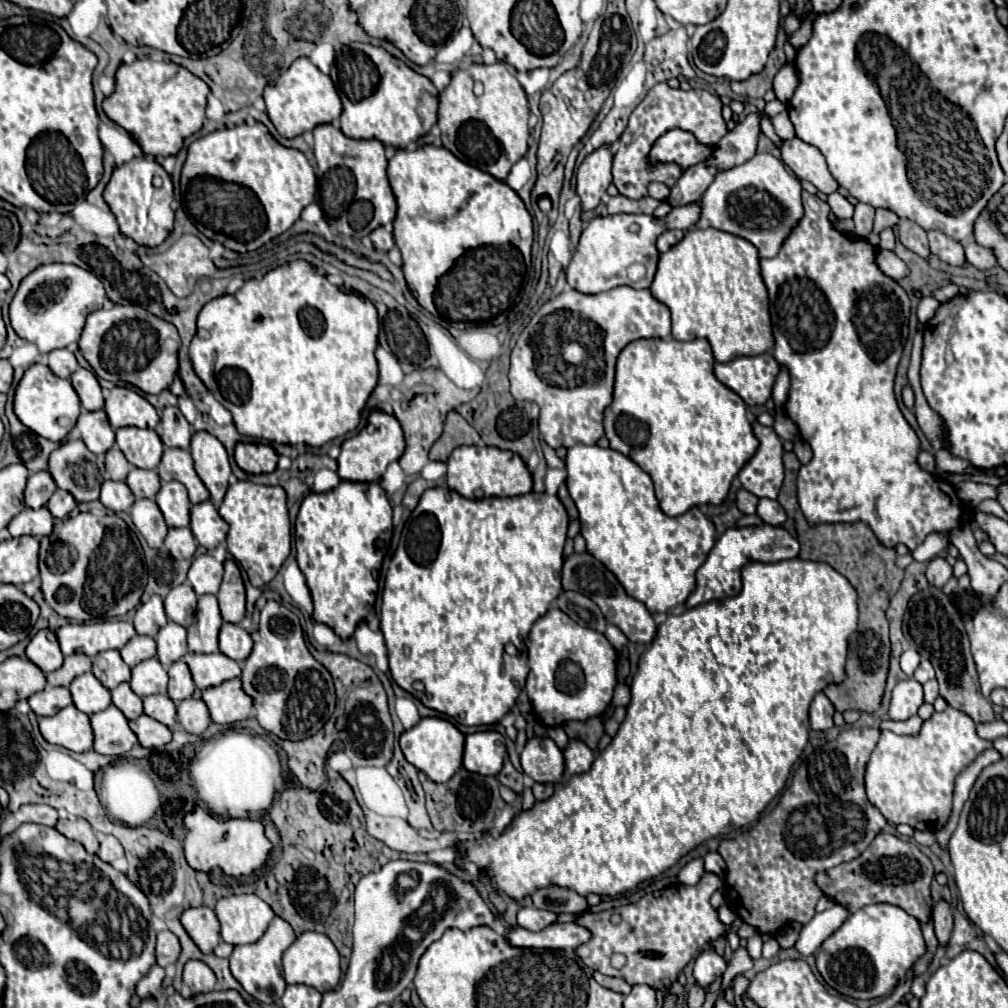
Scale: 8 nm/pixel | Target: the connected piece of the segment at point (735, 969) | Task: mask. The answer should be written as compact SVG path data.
M738 949L734 955L732 955L732 959L728 961L728 969L722 975L722 983L721 983L721 991L725 991L732 984L732 980L736 975L744 974L750 967L752 967L752 959L750 959L750 955L748 955L748 951L746 949Z

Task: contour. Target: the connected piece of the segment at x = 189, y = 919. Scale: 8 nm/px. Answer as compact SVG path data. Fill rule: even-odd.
M192 907L182 913L182 925L202 953L212 953L220 943L220 923L210 907Z

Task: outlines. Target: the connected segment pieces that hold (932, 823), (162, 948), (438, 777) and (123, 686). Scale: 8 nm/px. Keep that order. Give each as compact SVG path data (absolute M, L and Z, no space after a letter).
M948 705L946 711L926 719L916 735L896 735L882 731L866 767L868 801L886 817L888 823L906 823L920 831L938 831L952 813L954 779L992 741L976 735L976 723L964 711Z
M160 931L158 933L158 943L156 943L156 959L160 967L172 965L178 961L180 955L180 941L172 931Z
M422 717L412 729L404 731L400 737L400 747L404 757L420 771L424 771L432 781L444 783L462 767L464 735L460 729L442 717Z
M120 683L120 687L112 689L112 703L124 713L126 719L136 719L144 713L142 699L130 689L128 683Z

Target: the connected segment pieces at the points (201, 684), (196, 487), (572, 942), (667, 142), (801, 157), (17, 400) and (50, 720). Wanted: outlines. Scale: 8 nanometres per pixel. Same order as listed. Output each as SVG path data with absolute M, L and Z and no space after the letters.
M220 651L210 653L210 655L186 653L184 661L190 667L194 683L200 691L204 691L208 687L216 687L228 679L236 679L242 673L240 665Z
M166 449L164 455L162 455L162 461L158 465L158 475L160 475L162 481L180 481L180 483L184 483L186 489L188 489L190 501L194 505L210 499L208 489L204 487L198 473L194 471L190 451Z
M554 923L544 931L532 933L522 927L508 931L508 941L516 947L544 947L544 949L576 949L590 939L590 931L578 923Z
M670 129L654 141L654 145L648 153L648 161L652 165L676 163L682 169L688 169L692 165L706 161L712 155L712 151L714 151L714 147L698 143L698 139L690 131Z
M798 137L786 139L780 143L780 157L798 179L806 179L814 183L818 191L830 195L838 189L838 181L828 171L826 159L818 151L818 147L808 145Z
M36 363L32 365L14 395L14 411L18 415L18 419L30 427L32 431L36 431L40 437L52 439L52 441L64 441L66 435L72 431L72 427L76 425L76 419L80 415L80 399L70 383L70 379L62 379L56 377L50 367Z
M74 705L60 709L52 717L42 717L40 731L48 743L66 747L76 753L90 751L94 745L90 717L82 711L78 711Z

